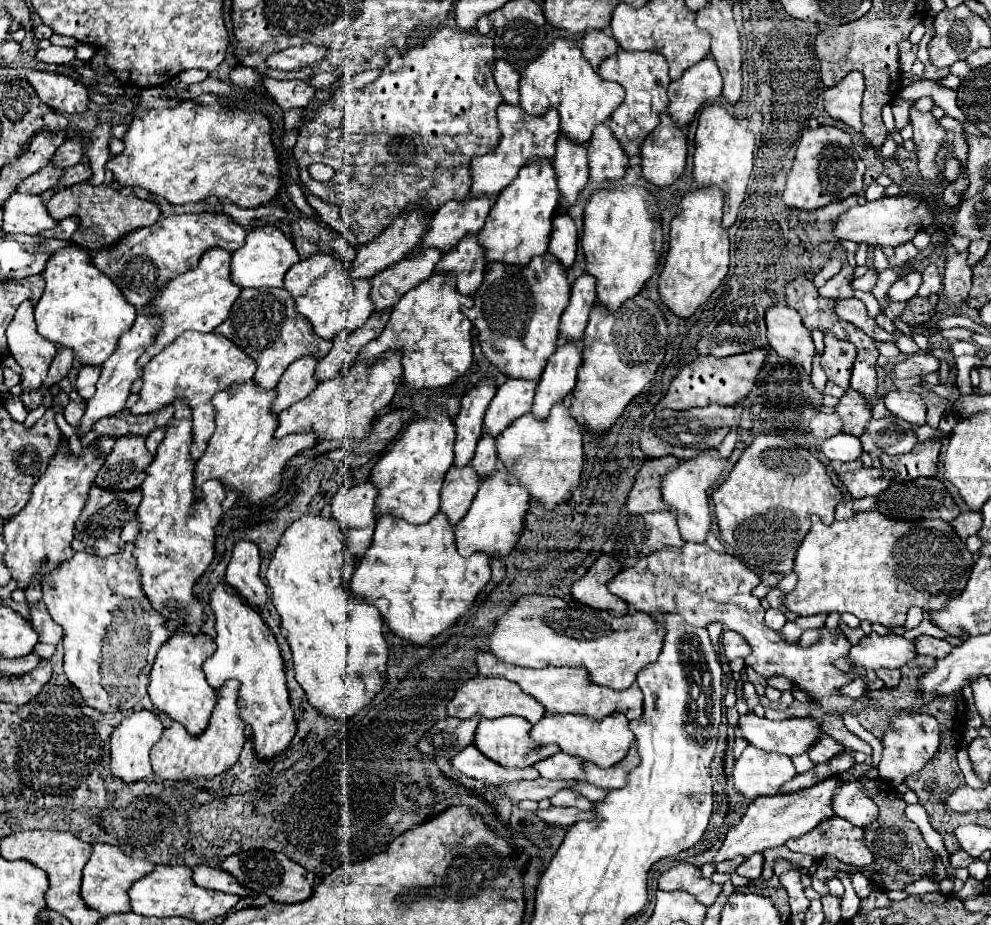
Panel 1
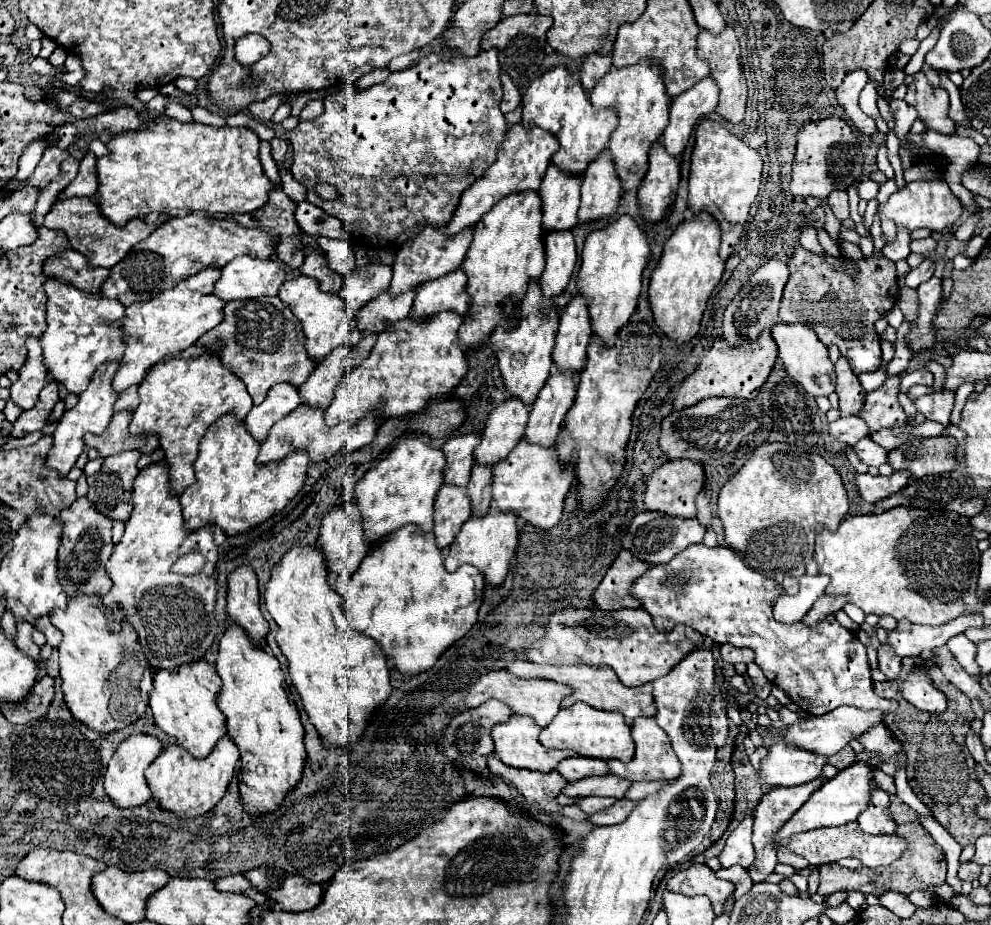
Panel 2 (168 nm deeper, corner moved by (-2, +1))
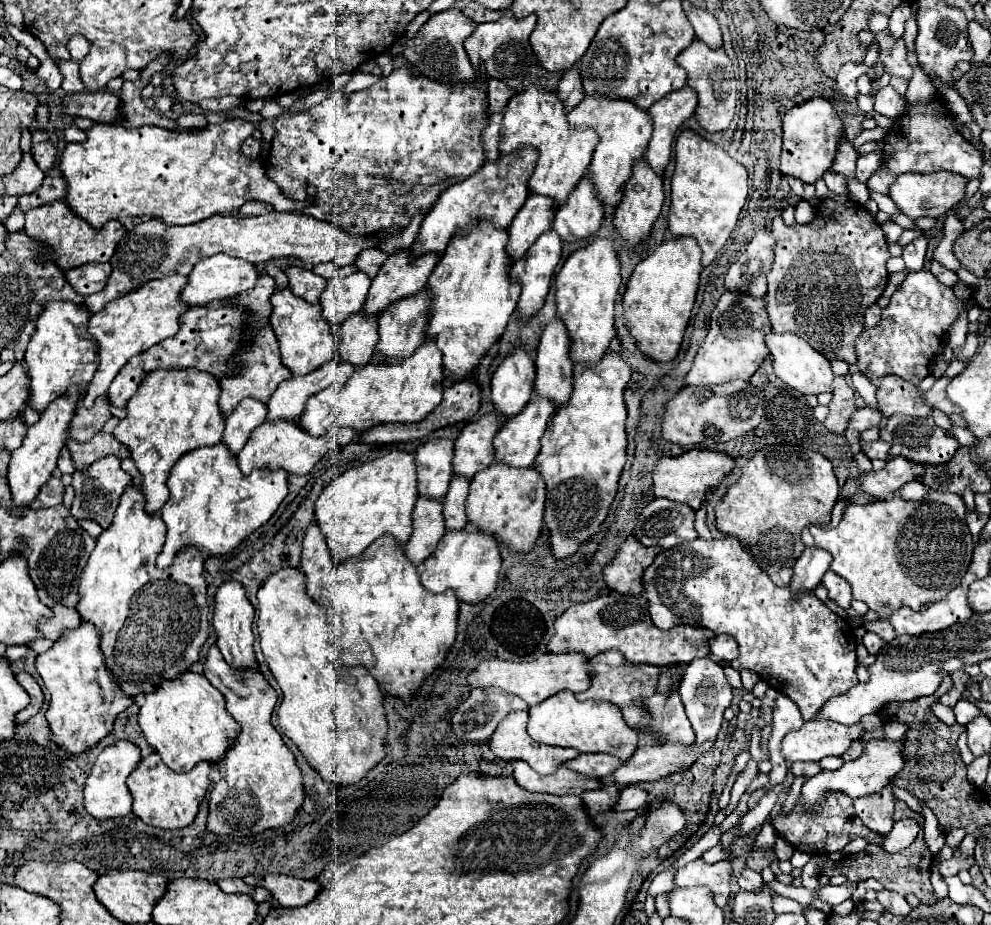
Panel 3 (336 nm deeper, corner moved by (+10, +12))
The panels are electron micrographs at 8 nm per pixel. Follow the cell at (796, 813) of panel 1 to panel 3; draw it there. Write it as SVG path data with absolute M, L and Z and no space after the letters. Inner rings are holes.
M893 739L867 741L865 749L863 749L863 755L857 757L855 761L847 761L847 763L843 763L843 767L839 767L835 771L821 771L815 777L809 777L807 783L801 789L799 801L803 803L803 807L813 809L813 805L817 801L821 801L821 797L825 797L823 793L827 793L827 791L843 791L851 799L857 799L857 797L863 797L863 795L871 795L871 793L879 793L885 785L889 785L893 781L893 777L905 765L903 743L905 743L905 739L899 739L899 741L893 741Z

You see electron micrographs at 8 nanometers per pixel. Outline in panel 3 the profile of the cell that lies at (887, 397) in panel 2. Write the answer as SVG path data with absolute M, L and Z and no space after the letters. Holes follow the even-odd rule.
M883 377L881 389L877 389L879 411L883 417L891 415L909 415L909 417L927 417L933 413L933 407L923 401L923 391L899 377Z

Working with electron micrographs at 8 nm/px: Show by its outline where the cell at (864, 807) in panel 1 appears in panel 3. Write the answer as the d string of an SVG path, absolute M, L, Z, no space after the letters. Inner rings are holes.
M887 785L881 793L873 793L869 797L855 799L855 811L859 819L869 825L875 833L889 833L893 827L893 809L895 809L895 795L893 789Z

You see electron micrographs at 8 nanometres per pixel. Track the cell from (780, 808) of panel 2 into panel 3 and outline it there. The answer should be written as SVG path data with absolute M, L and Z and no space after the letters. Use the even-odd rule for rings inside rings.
M745 869L743 873L741 873L741 877L739 877L739 887L741 889L759 889L763 885L763 879L761 879L761 875L759 873L753 873L751 869Z

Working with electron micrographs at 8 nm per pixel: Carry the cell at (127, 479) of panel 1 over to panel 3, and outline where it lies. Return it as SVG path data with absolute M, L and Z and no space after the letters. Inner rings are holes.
M103 457L101 461L95 461L85 473L75 473L71 485L75 489L71 515L75 519L91 519L103 529L109 529L115 517L115 509L119 505L119 497L129 485L133 485L133 479L131 475L121 471L121 463L117 461L117 457Z

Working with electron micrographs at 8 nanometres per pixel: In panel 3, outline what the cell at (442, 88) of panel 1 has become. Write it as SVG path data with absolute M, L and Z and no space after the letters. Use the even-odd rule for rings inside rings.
M399 67L365 91L351 93L345 99L333 95L309 111L281 115L275 121L277 135L267 157L269 165L265 165L267 177L293 201L307 199L305 189L313 185L317 189L317 203L303 209L303 213L319 221L327 219L347 233L375 235L391 225L409 225L413 215L427 215L447 187L469 179L483 167L481 131L487 125L483 83L485 75L481 73L479 83L451 89L421 75L413 77L411 67Z

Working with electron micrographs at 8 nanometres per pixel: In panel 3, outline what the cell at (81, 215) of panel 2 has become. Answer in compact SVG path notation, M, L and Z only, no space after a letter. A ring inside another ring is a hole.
M55 201L53 205L43 205L41 209L31 209L29 215L25 215L25 235L29 235L39 245L47 247L51 253L47 255L63 273L75 267L81 267L85 263L105 263L113 257L117 243L125 235L125 229L119 221L109 221L101 229L93 229L87 225L87 221L81 221L67 205L65 201Z

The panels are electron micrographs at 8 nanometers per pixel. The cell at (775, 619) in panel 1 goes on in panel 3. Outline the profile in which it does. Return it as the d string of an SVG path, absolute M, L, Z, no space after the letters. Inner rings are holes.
M805 547L803 555L797 559L793 571L795 577L791 581L791 589L793 593L799 591L811 591L821 583L821 577L825 575L825 571L831 565L831 553L819 547Z

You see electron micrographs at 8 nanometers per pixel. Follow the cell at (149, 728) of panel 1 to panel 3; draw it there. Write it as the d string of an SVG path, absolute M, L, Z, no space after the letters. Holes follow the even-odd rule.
M117 741L115 745L103 749L103 753L97 757L91 775L87 777L85 789L83 789L83 807L85 811L95 819L115 819L125 817L131 813L131 797L129 789L125 785L125 779L131 775L131 771L141 761L139 747L131 741Z

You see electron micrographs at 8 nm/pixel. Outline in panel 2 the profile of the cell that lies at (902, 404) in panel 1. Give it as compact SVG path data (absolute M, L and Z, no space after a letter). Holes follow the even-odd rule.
M943 390L943 392L931 392L925 396L919 396L915 400L915 408L927 420L935 420L941 426L947 426L953 410L953 402L955 402L955 392Z

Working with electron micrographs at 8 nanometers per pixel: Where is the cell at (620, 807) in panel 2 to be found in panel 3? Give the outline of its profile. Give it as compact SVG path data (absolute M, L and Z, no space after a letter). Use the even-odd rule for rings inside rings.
M629 785L621 791L619 803L615 811L627 811L627 809L641 809L649 801L649 793L641 785Z

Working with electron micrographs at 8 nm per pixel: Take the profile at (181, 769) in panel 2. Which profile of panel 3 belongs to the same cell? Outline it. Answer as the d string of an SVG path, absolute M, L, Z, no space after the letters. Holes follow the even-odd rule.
M151 753L149 757L141 759L137 769L129 775L127 787L133 797L133 813L145 821L147 825L159 827L159 829L183 829L189 827L199 811L199 803L205 797L209 789L209 773L213 765L201 763L189 773L179 773L175 775L163 761L157 757L157 753Z

